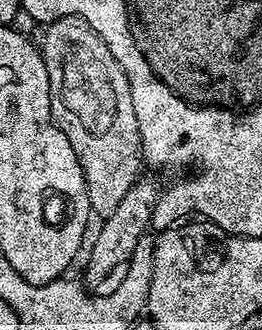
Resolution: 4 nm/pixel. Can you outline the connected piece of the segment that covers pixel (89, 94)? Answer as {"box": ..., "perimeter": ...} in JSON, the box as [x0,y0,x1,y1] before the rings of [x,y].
{"box":[39,16,142,220],"perimeter":[[[63,16],[59,20],[48,23],[44,27],[45,35],[39,41],[41,58],[45,62],[47,74],[53,76],[83,76],[85,72],[85,110],[87,124],[77,130],[65,133],[71,140],[71,148],[75,148],[81,171],[87,184],[89,209],[98,219],[104,220],[119,208],[123,196],[131,192],[131,188],[142,177],[141,137],[139,136],[139,120],[135,120],[135,104],[131,104],[131,84],[115,56],[111,56],[111,48],[97,35],[95,28],[87,24],[79,16]]]}

